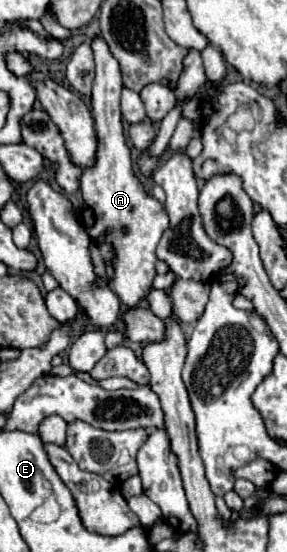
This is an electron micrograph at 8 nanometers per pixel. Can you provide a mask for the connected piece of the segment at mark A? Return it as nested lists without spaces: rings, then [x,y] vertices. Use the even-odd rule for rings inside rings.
[[[92,38],[92,52],[96,62],[96,78],[92,86],[92,116],[98,134],[98,154],[96,164],[82,174],[82,224],[90,236],[110,232],[108,240],[116,250],[114,276],[110,280],[110,286],[126,308],[134,308],[140,300],[146,298],[152,288],[158,262],[156,246],[162,238],[162,232],[168,228],[168,214],[164,214],[164,206],[158,200],[148,198],[132,170],[130,148],[126,146],[120,116],[120,66],[108,50],[104,38]],[[120,228],[126,228],[126,232],[122,232]]]

